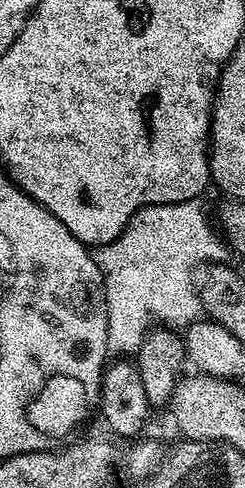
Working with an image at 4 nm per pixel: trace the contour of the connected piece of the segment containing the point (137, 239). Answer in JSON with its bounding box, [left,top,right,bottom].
[95,200,229,355]

